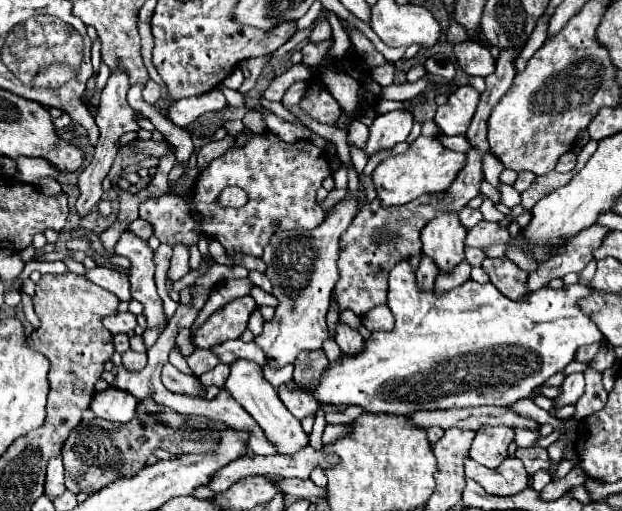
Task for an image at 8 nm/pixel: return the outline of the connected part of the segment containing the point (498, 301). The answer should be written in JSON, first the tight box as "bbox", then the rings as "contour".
{"bbox":[312,261,604,415],"contour":[[[408,261],[398,263],[390,271],[388,283],[388,307],[396,319],[394,329],[374,331],[360,355],[342,355],[340,363],[330,363],[312,391],[320,403],[362,405],[368,413],[396,415],[406,415],[418,409],[512,405],[518,399],[528,397],[548,377],[562,371],[574,359],[578,347],[604,341],[596,323],[580,307],[580,301],[592,295],[592,289],[582,283],[560,289],[546,285],[524,299],[512,301],[492,283],[480,285],[476,281],[466,281],[438,297],[434,291],[422,293],[416,287],[414,271]]]}

